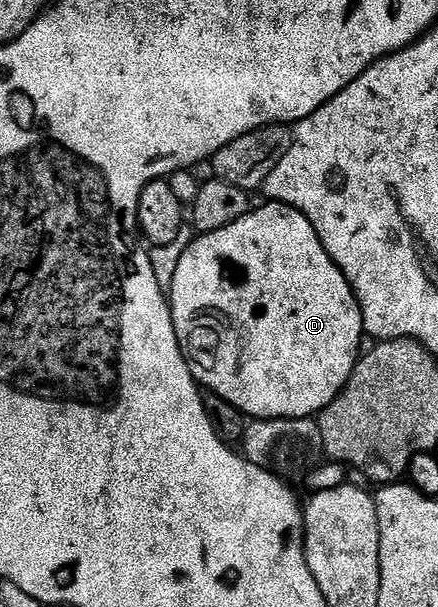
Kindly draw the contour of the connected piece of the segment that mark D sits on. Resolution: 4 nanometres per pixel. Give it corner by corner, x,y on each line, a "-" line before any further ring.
263,202
260,208
259,205
252,207
250,212
237,218
237,222
221,230
196,235
185,254
181,254
181,262
177,262
177,274
173,274
169,303
177,342
196,384
210,395
219,396
225,402
229,402
247,418
306,420
318,417
319,413
325,410
325,406
329,406
329,402
333,402
333,398
337,398
337,394
341,394
341,390
349,382
349,374
353,374
364,347
363,315
345,274
333,262
333,258
329,258
325,246
321,246
321,238
317,238
317,230
313,230
309,218
305,218
305,214
287,204

